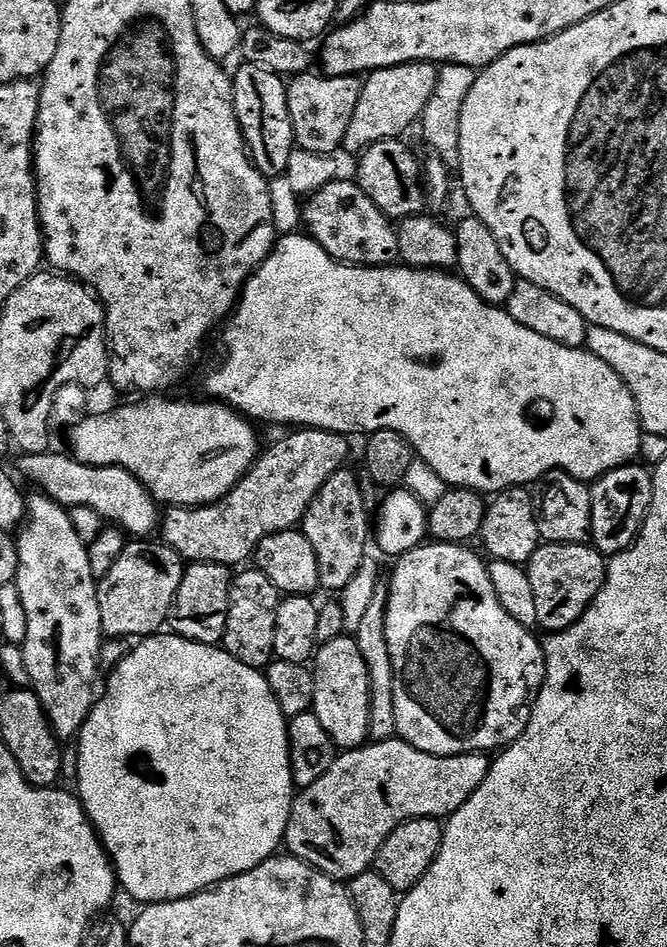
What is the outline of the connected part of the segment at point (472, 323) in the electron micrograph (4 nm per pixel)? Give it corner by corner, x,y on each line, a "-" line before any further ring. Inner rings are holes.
284,234
245,282
244,291
223,328
224,361
204,380
204,388
209,392
205,393
213,401
235,408
253,422
265,420
268,424
321,428
346,437
351,437
352,432
371,434
378,430
394,430
411,442
417,457
425,460
437,472
438,478
454,488
495,494
507,488
532,486
547,472
555,473
557,470
576,480
595,482
610,470
631,464
639,457
636,455
640,452
642,429
636,403
622,378
618,378
618,374
614,374
614,370
610,370
602,358
588,351
587,347
562,346
550,338
542,338
542,334
534,334
534,330
526,330
526,326
518,326
518,322
514,322
503,307
486,303
478,294
474,294
463,278
448,270
407,266
357,268
354,264
344,264
326,254
326,250
322,250
322,246
318,246
318,242
307,234

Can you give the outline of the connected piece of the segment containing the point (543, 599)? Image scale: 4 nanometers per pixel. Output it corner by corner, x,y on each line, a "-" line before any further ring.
591,543
546,544
528,559
526,571
530,578
530,590
534,590
534,610
538,610
538,625
545,633
561,632
594,602
608,576
608,565
604,557

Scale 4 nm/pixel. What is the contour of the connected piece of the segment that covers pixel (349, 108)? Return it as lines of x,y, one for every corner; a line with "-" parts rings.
309,70
287,81
286,106
290,106
296,147
310,150
310,154
330,156
341,151
350,118
354,118
354,109
358,106
362,80
360,76
315,76
314,73

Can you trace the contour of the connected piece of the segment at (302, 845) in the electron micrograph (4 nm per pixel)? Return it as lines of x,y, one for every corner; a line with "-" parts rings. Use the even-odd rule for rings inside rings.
402,739
377,740
358,748
341,751
335,762
314,782
314,786
301,788
295,793
290,822
284,835
284,844
291,855
324,872
334,880
347,882
358,874
369,871
376,863
376,855
386,838
402,822
414,818
447,818
467,802
470,794
486,782
492,760
483,752
461,756
435,756
426,754

